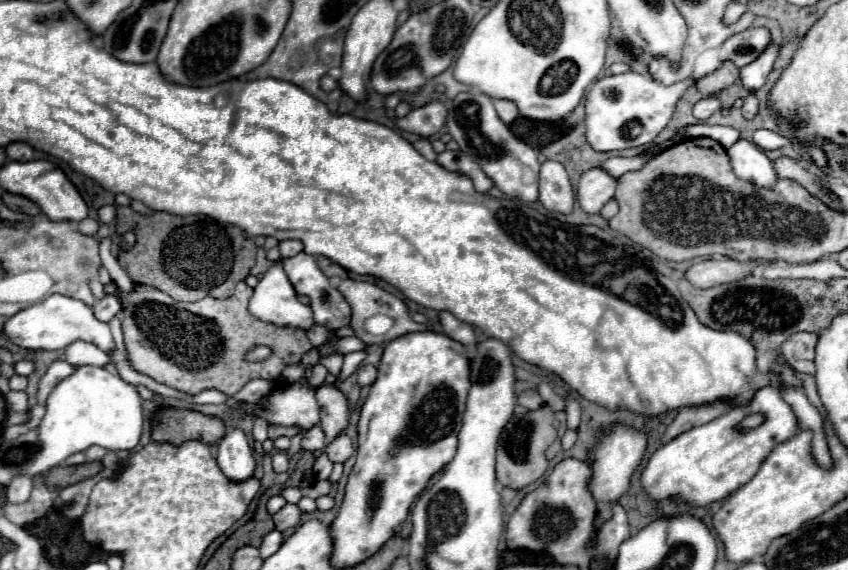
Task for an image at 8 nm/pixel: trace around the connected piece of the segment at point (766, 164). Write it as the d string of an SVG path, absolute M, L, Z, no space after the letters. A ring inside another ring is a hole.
M738 140L732 148L728 148L728 158L730 158L734 174L738 178L742 178L758 188L774 188L774 184L778 180L774 162L756 144Z

